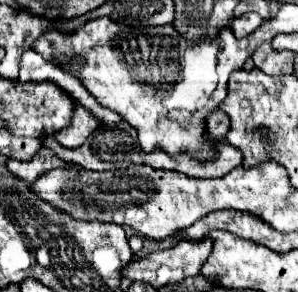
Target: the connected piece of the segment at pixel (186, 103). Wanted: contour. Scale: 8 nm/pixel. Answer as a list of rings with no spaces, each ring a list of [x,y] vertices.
[[[108,16],[88,20],[74,32],[60,32],[60,28],[48,28],[32,44],[32,50],[36,50],[44,60],[62,60],[62,56],[84,58],[84,68],[76,72],[78,80],[88,88],[88,92],[96,98],[100,106],[122,114],[124,120],[136,128],[144,152],[162,146],[168,154],[178,154],[186,150],[192,152],[192,156],[196,156],[198,160],[214,156],[214,142],[206,138],[204,130],[206,116],[224,100],[230,74],[234,70],[240,70],[246,58],[250,58],[256,48],[258,46],[248,46],[248,38],[236,40],[230,28],[220,28],[216,38],[204,36],[196,42],[190,42],[182,38],[174,26],[138,28],[118,24]]]

